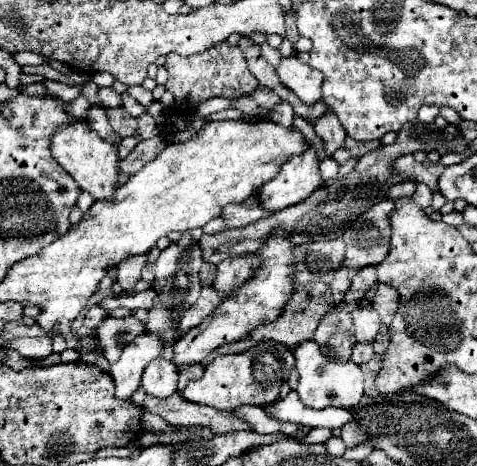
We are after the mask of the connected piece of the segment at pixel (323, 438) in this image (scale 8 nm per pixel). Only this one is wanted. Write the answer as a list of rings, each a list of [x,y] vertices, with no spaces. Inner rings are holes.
[[[313,428],[304,438],[301,438],[301,442],[307,444],[324,443],[332,436],[329,429]]]

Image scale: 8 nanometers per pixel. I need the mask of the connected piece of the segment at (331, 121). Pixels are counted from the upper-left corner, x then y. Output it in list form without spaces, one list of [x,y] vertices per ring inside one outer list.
[[[327,108],[327,112],[315,120],[315,132],[323,140],[327,156],[331,156],[335,150],[339,150],[347,136],[345,128],[339,124],[339,120],[331,108]]]

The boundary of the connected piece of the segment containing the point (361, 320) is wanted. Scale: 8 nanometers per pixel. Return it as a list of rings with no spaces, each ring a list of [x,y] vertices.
[[[357,306],[351,310],[353,316],[353,328],[355,328],[355,338],[357,342],[373,342],[379,328],[381,328],[381,318],[375,312],[373,306]]]

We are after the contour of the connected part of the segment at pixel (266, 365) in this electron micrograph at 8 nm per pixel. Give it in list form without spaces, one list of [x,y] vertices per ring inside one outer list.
[[[259,342],[241,354],[225,354],[217,356],[211,364],[207,364],[205,374],[199,380],[191,380],[183,390],[183,396],[191,402],[213,406],[217,410],[233,410],[241,404],[261,406],[267,400],[275,400],[279,396],[279,386],[289,378],[295,368],[293,352],[279,342]]]

